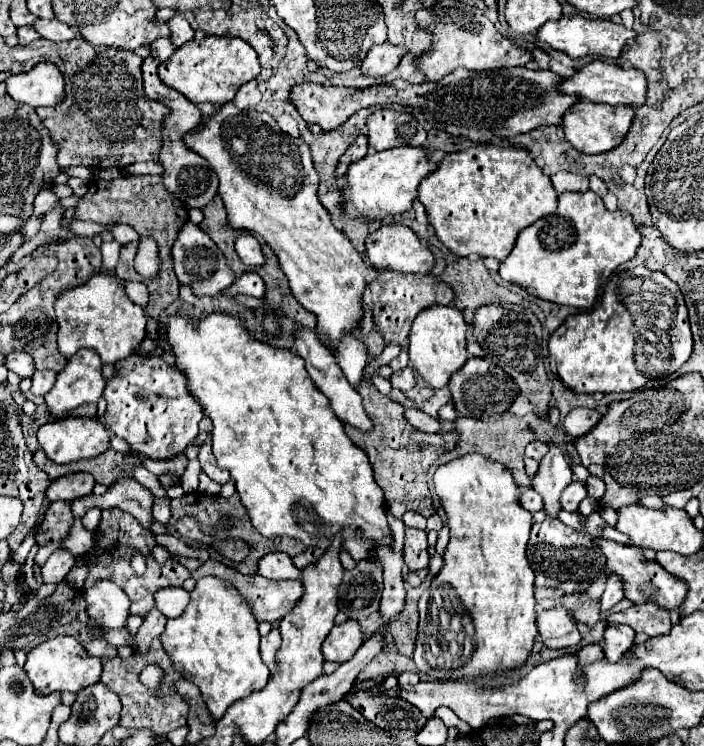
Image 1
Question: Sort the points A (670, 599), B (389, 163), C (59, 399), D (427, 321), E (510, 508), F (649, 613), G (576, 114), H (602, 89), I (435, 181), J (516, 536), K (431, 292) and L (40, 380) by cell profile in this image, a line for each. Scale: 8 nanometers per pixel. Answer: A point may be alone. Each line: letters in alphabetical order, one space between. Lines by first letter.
A
B
C
D
E J
F
G
H
I
K
L

